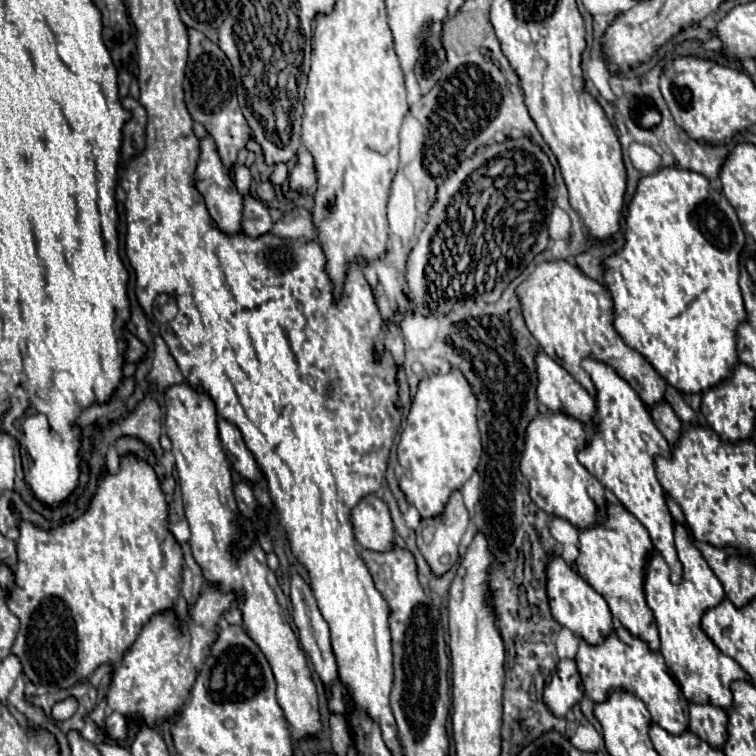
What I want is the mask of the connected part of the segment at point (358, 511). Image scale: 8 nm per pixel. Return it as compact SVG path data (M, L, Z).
M375 494L365 496L351 512L355 538L361 548L373 552L389 552L395 548L395 528L391 512Z

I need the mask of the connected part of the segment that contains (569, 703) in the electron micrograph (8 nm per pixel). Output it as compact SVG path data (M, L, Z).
M559 660L557 670L545 682L543 700L545 706L557 716L565 718L565 714L583 698L583 684L573 660Z

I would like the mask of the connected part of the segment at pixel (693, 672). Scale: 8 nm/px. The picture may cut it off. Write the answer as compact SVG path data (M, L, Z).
M675 522L675 548L679 554L679 562L683 564L683 580L679 584L671 582L671 570L657 550L653 550L645 562L645 600L655 616L661 638L661 654L687 700L709 702L719 708L729 708L733 698L729 684L733 680L749 680L749 676L739 668L733 658L725 656L707 638L699 624L703 612L723 600L723 584L713 574L701 552L695 548L689 528L681 522Z

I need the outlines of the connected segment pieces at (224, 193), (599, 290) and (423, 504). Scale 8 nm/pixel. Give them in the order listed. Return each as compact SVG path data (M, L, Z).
M211 138L201 140L201 160L197 164L195 178L197 178L197 190L203 194L207 210L209 210L211 218L215 220L215 224L219 226L219 230L229 234L229 236L239 234L241 220L243 220L243 196L239 194L239 190L235 188L235 182L225 172L225 166L221 164L221 158L217 154L217 146Z
M545 260L515 288L515 294L533 338L541 344L545 354L557 360L591 396L595 396L595 386L581 368L581 360L587 356L613 366L647 406L663 400L665 380L637 350L629 348L613 328L613 302L609 290L583 274L579 266L567 260Z
M459 370L427 376L419 382L397 454L403 466L399 488L407 502L419 510L421 518L441 516L445 512L445 500L463 488L481 458L477 400Z

